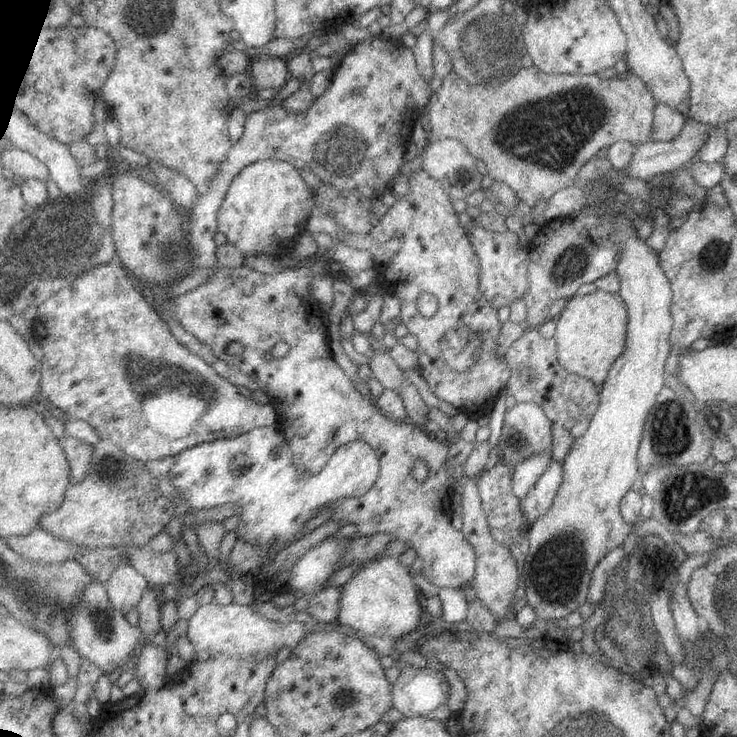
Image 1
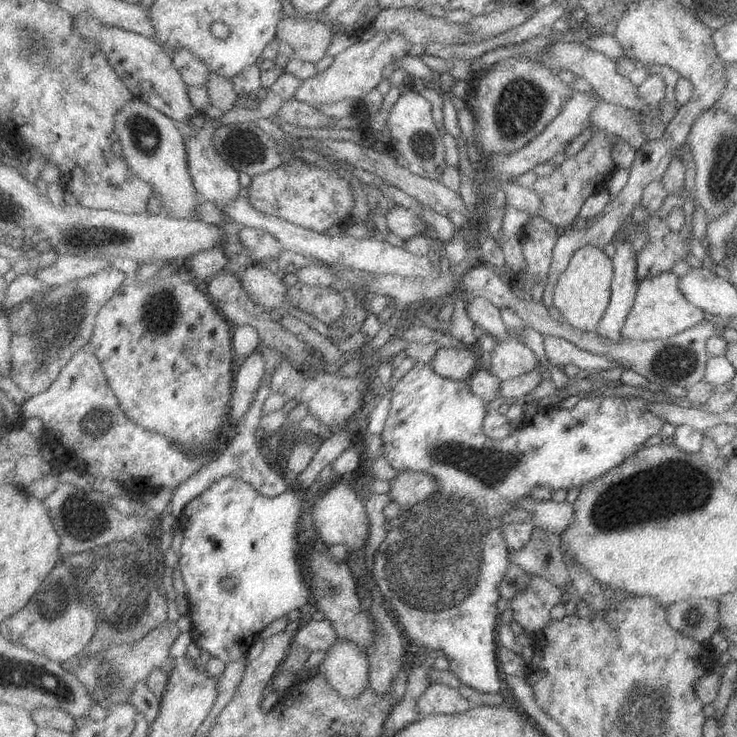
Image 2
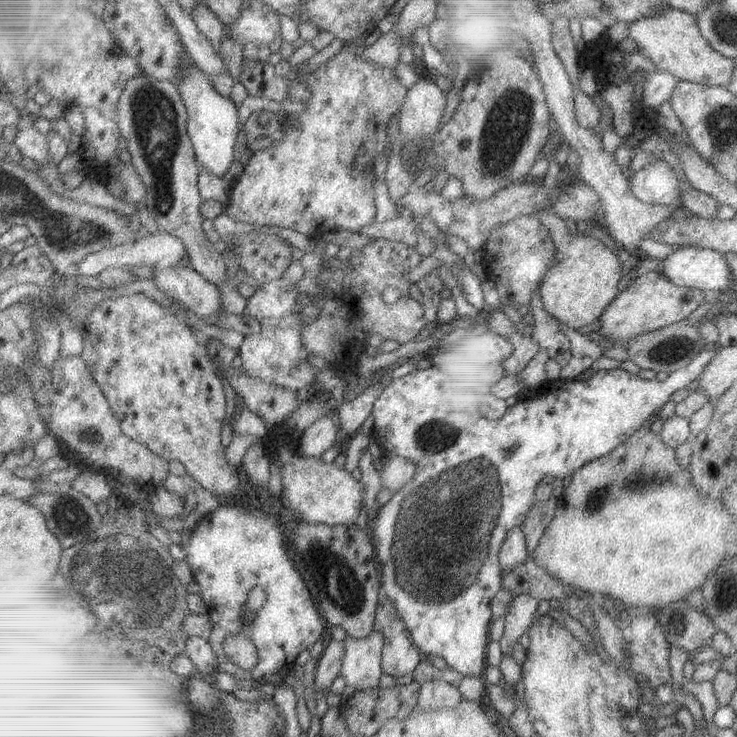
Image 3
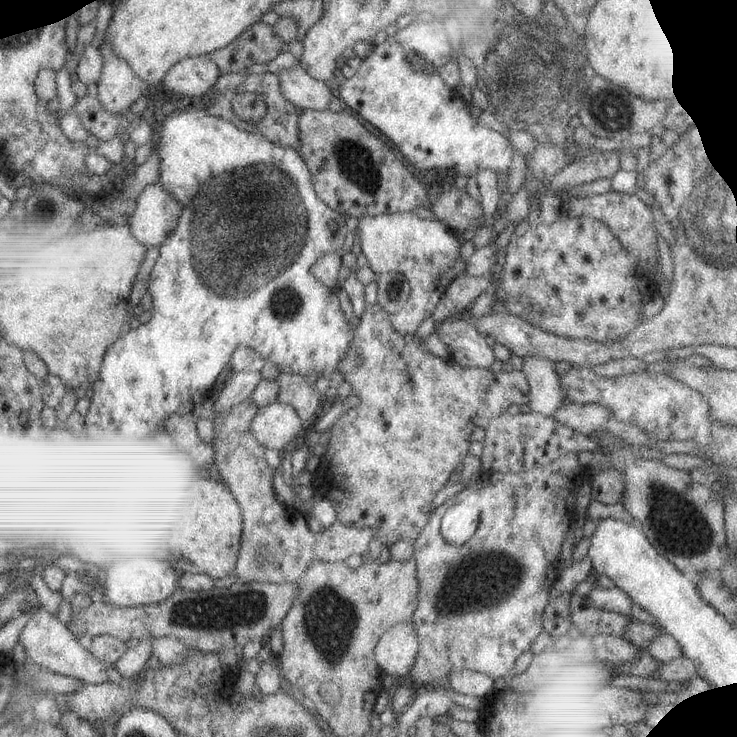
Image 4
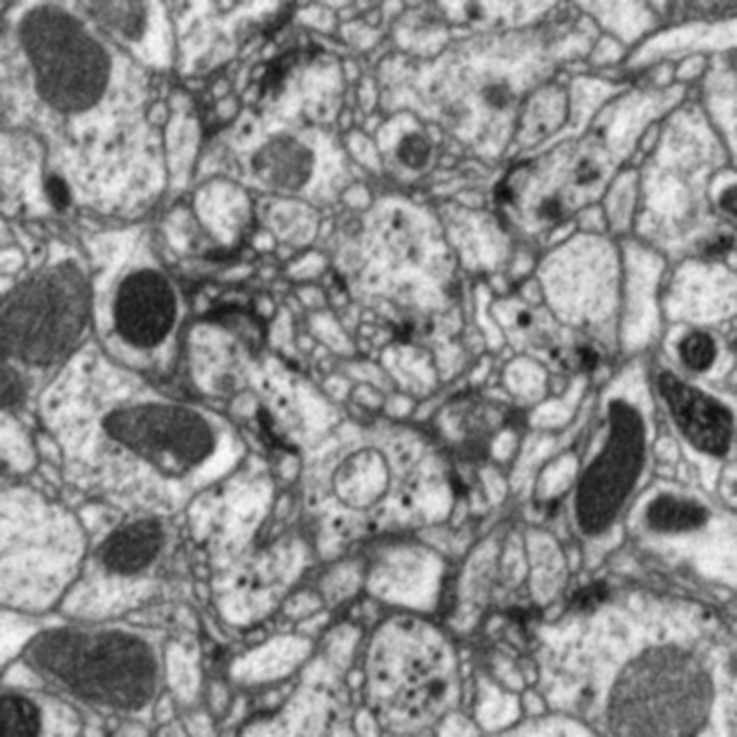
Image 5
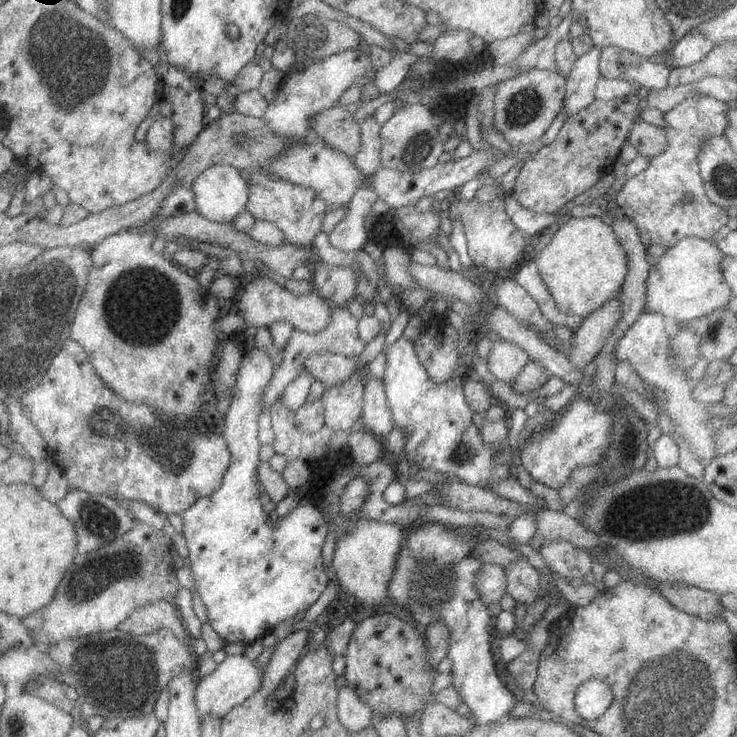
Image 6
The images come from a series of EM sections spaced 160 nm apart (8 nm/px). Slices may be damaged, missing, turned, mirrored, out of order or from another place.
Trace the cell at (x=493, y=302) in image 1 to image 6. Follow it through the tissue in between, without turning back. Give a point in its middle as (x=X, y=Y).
(x=495, y=245)

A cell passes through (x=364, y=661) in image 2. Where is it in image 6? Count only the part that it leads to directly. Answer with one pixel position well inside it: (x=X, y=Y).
(x=354, y=711)

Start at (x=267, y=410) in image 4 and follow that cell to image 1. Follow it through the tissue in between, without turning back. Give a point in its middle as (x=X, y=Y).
(x=525, y=429)

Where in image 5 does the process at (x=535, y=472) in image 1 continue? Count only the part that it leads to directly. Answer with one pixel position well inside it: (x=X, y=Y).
(x=553, y=413)

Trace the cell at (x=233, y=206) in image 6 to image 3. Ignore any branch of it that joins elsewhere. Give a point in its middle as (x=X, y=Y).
(x=213, y=121)

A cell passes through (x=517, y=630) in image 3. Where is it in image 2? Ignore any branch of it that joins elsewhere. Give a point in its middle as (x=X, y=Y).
(x=530, y=607)

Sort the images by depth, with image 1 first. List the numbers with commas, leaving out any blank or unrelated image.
1, 5, 6, 2, 3, 4

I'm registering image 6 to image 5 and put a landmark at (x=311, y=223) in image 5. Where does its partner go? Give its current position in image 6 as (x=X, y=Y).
(x=317, y=220)

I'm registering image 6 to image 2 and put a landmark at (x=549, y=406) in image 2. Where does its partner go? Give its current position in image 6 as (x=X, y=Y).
(x=534, y=405)

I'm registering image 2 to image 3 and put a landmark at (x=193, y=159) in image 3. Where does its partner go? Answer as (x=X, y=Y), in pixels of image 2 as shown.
(x=187, y=164)

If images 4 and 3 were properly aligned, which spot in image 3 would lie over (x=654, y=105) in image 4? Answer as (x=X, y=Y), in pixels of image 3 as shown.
(x=14, y=504)

